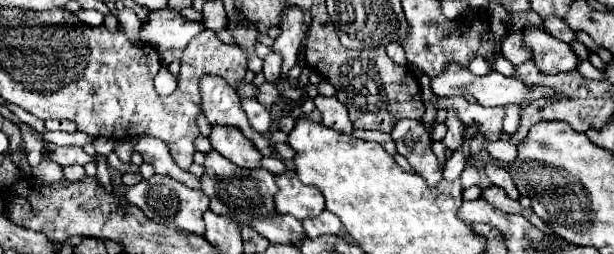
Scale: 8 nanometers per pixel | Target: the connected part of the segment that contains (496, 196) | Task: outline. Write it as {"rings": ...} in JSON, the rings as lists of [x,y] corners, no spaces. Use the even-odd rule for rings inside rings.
{"rings":[[[487,186],[487,188],[483,188],[483,194],[481,194],[489,204],[493,204],[495,208],[499,208],[499,210],[503,210],[503,212],[507,212],[507,214],[519,214],[519,216],[525,216],[531,224],[535,224],[539,230],[543,230],[545,234],[551,234],[551,236],[555,236],[555,232],[533,212],[533,208],[525,208],[525,206],[521,206],[521,202],[519,200],[513,200],[513,198],[509,198],[503,190],[499,190],[497,186]]]}

